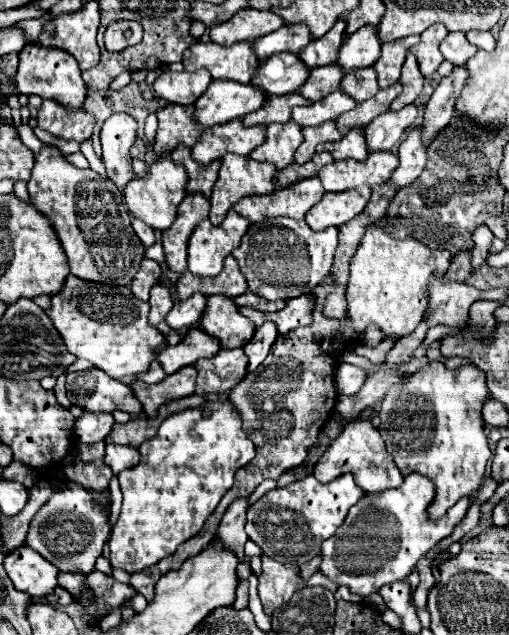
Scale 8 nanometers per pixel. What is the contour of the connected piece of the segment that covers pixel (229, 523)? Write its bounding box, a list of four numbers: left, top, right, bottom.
[214,498,248,562]

